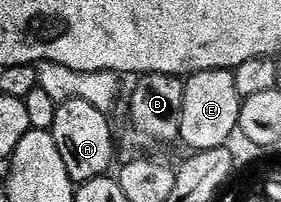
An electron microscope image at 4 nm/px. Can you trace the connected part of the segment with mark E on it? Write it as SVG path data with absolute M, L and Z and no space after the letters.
M205 70L186 78L183 101L183 121L180 122L180 142L186 144L192 152L226 146L229 137L237 131L239 113L241 112L241 98L235 86L232 70Z

